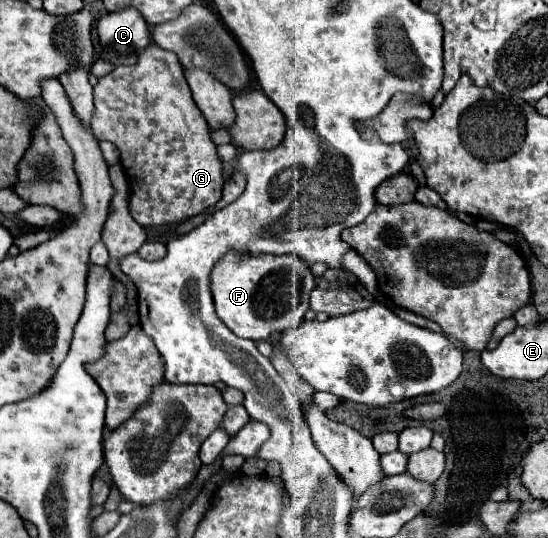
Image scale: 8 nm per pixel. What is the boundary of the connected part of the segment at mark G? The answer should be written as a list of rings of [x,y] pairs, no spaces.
[[[150,43],[140,53],[136,65],[116,67],[112,73],[100,77],[94,87],[94,113],[90,125],[98,141],[110,141],[122,153],[120,161],[130,183],[130,215],[142,227],[174,225],[188,217],[200,215],[220,201],[224,185],[222,159],[210,139],[210,127],[192,99],[184,67],[180,65],[176,53]]]

